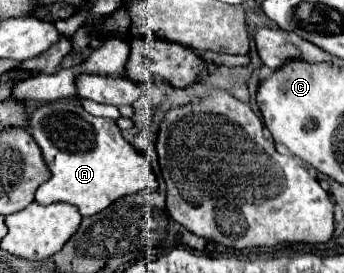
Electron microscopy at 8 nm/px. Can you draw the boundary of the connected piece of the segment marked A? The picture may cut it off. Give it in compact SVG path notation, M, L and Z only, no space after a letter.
M62 99L40 105L30 115L28 133L40 145L52 173L52 177L36 191L36 201L40 205L70 203L78 207L82 217L90 217L104 211L120 197L158 189L148 159L142 153L136 153L136 149L122 137L116 121L90 115L78 101Z

